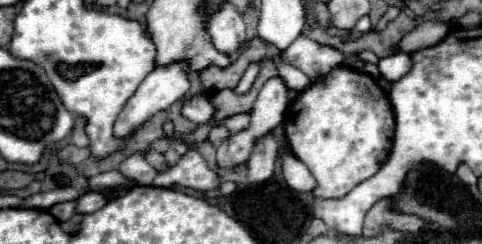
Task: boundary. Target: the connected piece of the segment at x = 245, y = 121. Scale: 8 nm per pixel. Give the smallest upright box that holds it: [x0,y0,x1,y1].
[223,113,249,131]

